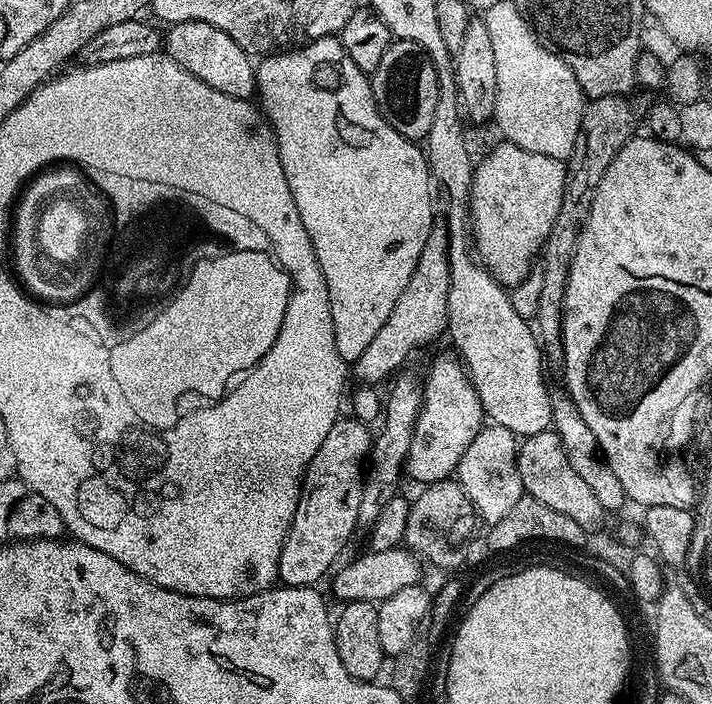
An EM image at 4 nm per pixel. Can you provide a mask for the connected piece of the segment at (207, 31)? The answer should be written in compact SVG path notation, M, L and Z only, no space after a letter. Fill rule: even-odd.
M201 20L174 24L167 30L169 31L168 36L166 32L162 44L168 57L174 62L178 62L178 66L182 66L190 74L194 74L194 78L206 82L206 86L214 86L214 90L222 90L239 100L251 101L253 99L256 90L256 69L253 57L244 52L242 46L238 46L238 42L234 42L234 38L230 38L230 34L218 30L218 26L210 26L210 22Z

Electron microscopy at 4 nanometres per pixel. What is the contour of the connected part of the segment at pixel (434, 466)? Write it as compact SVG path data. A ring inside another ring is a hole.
M451 355L434 357L428 368L428 377L425 375L422 380L423 400L403 465L407 475L412 475L420 486L449 479L455 473L462 454L466 454L466 446L474 442L486 420L484 407L480 405L467 368L459 355Z

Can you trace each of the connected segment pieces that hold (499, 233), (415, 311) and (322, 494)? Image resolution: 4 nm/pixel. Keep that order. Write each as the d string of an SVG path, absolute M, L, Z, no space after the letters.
M499 142L484 156L484 161L475 165L472 174L472 195L468 197L470 235L474 251L481 264L505 289L517 288L533 271L534 261L543 249L554 222L560 218L558 206L562 206L564 179L568 173L565 161L550 158L546 154L534 154L507 142Z
M433 223L426 244L422 246L422 254L418 254L418 262L414 266L414 274L410 274L410 282L406 282L406 290L402 290L398 302L394 302L394 310L390 310L390 318L378 334L374 334L370 346L362 350L362 354L354 362L354 376L357 376L359 383L364 386L380 386L383 380L393 377L405 367L403 365L415 354L419 348L427 346L431 340L436 340L445 335L448 327L448 295L450 294L450 262L448 261L448 229L443 223Z
M338 418L334 426L330 426L330 434L326 434L322 446L318 446L318 454L314 454L304 473L294 522L280 555L279 579L289 588L319 585L319 580L333 571L335 560L343 554L348 539L358 531L358 506L374 436L368 433L369 425L365 421L344 419Z

